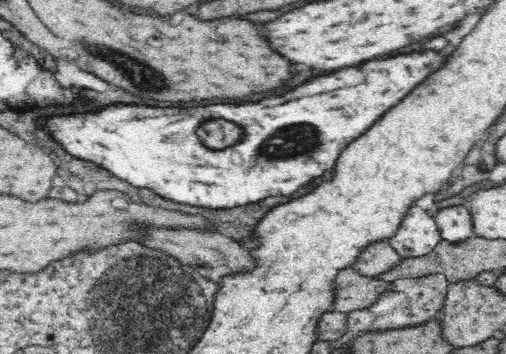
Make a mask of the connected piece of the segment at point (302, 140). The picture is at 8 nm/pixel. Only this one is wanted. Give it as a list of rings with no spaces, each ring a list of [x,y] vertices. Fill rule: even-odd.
[[[412,53],[398,55],[392,59],[366,61],[356,67],[346,67],[336,71],[334,75],[312,77],[300,83],[298,87],[280,93],[268,95],[260,101],[246,103],[212,103],[198,105],[192,109],[184,107],[148,107],[136,103],[108,103],[98,109],[88,111],[70,111],[70,113],[54,113],[36,119],[36,125],[46,131],[68,155],[84,161],[92,161],[120,177],[134,187],[146,187],[176,203],[208,207],[208,209],[226,209],[236,205],[246,205],[260,201],[268,195],[288,195],[308,183],[312,177],[324,173],[324,169],[332,169],[340,151],[358,135],[362,135],[372,123],[376,123],[392,105],[400,103],[404,95],[408,95],[430,71],[438,69],[442,59],[436,53]],[[222,117],[226,121],[236,123],[244,133],[240,141],[224,151],[204,149],[196,137],[196,129],[206,119]]]

